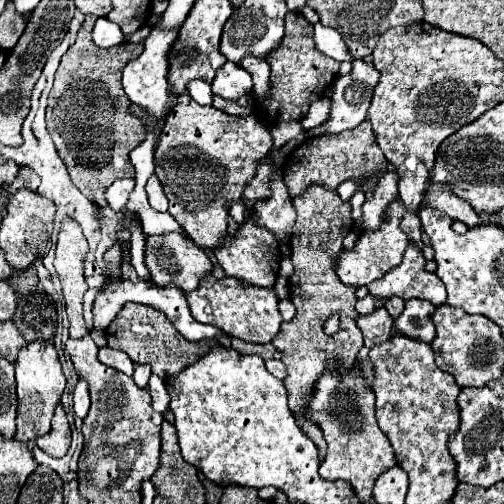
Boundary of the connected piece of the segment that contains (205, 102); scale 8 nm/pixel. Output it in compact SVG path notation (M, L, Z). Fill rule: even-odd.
M194 80L192 86L188 86L188 94L192 100L196 100L202 106L212 106L212 90L210 84L204 84L202 80Z

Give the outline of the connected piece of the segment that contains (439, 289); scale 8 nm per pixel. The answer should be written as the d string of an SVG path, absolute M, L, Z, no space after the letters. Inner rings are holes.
M412 244L406 248L402 264L384 274L380 280L368 284L368 288L372 296L380 298L376 308L382 306L382 300L388 300L392 296L400 296L404 300L424 298L430 300L434 306L446 302L446 288L442 280L434 272L426 270L422 250Z

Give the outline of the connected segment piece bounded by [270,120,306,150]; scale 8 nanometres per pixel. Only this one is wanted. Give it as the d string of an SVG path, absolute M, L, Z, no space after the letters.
M292 120L292 122L280 122L280 124L276 124L276 126L272 128L272 132L270 132L270 134L272 134L272 140L274 140L272 150L284 146L286 142L294 140L298 134L304 134L304 132L306 132L306 130L302 128L300 120Z

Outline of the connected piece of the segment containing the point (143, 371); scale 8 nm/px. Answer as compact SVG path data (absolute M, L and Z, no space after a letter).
M142 364L142 366L136 366L136 370L134 370L134 382L136 382L136 386L140 386L140 388L148 388L148 378L150 378L150 366L146 366L146 364Z

